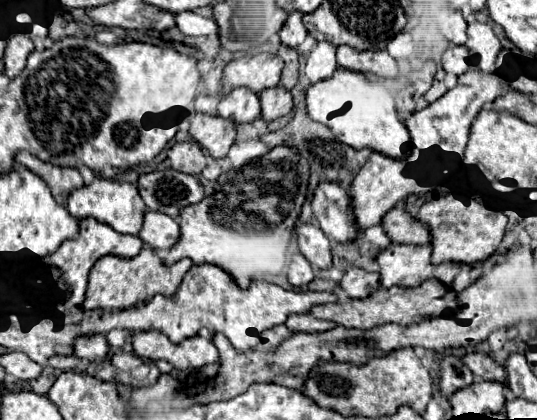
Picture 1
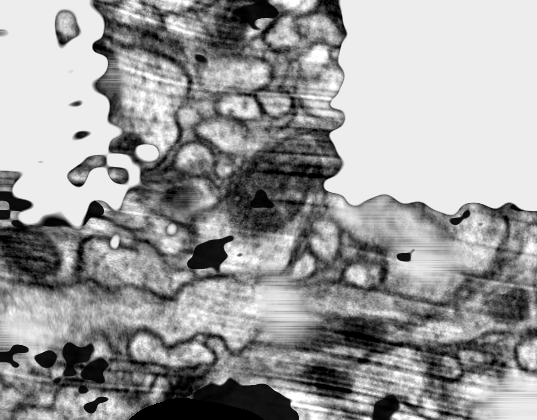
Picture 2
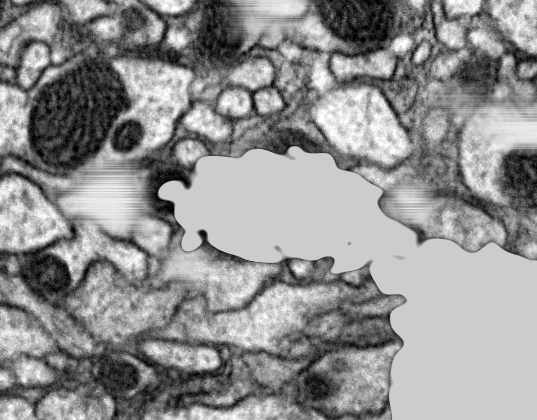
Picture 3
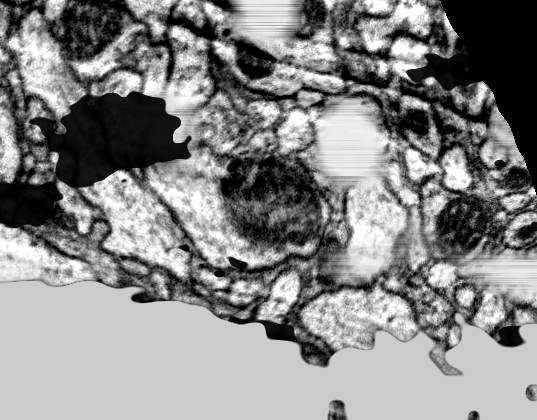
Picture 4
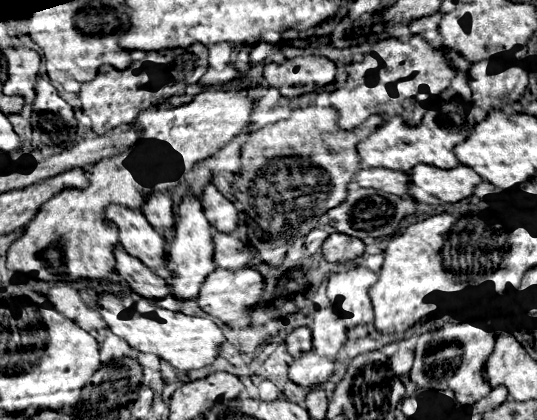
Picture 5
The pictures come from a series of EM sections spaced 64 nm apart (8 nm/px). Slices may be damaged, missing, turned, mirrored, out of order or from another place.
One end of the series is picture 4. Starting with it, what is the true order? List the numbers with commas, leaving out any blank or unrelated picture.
4, 2, 1, 3, 5

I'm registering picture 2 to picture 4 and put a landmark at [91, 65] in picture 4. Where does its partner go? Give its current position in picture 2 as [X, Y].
[67, 264]

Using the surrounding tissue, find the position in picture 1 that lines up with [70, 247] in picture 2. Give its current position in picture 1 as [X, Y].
[81, 276]

